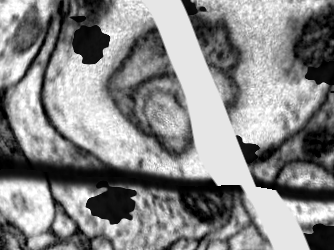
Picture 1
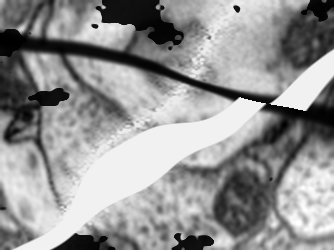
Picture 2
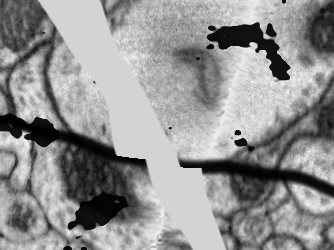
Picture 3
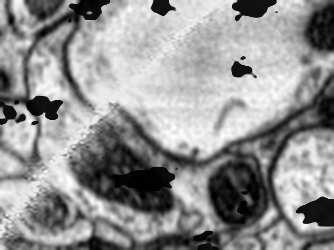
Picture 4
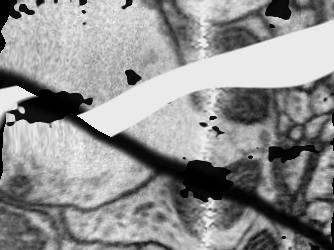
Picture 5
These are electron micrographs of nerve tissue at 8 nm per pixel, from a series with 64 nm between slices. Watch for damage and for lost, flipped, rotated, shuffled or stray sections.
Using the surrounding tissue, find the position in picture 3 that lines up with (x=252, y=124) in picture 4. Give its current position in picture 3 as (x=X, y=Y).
(x=259, y=129)

